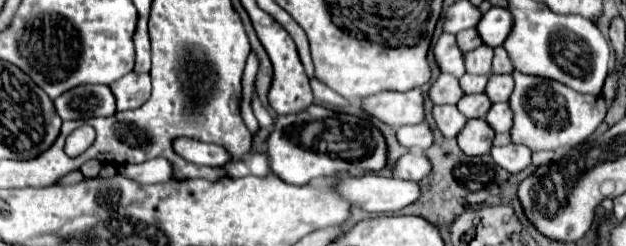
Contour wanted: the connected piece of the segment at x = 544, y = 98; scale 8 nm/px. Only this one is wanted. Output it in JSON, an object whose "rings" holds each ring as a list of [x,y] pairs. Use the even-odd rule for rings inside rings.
{"rings":[[[514,71],[512,77],[516,81],[510,97],[514,111],[514,127],[510,133],[514,143],[526,145],[532,151],[564,151],[582,143],[604,121],[606,101],[600,95],[580,95],[558,81],[524,75],[520,71]]]}

